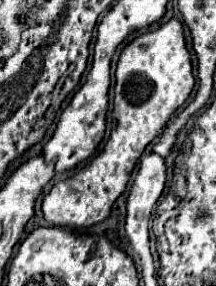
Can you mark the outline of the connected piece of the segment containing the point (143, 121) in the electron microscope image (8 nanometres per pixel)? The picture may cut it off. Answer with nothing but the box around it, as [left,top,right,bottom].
[42,18,194,228]

